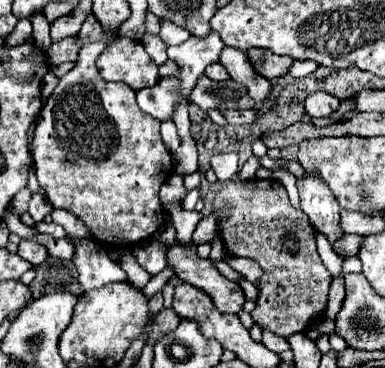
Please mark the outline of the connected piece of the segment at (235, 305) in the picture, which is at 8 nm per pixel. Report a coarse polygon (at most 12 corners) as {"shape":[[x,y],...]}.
{"shape":[[196,246],[168,248],[168,264],[204,290],[222,314],[238,314],[244,290],[224,278]]}

